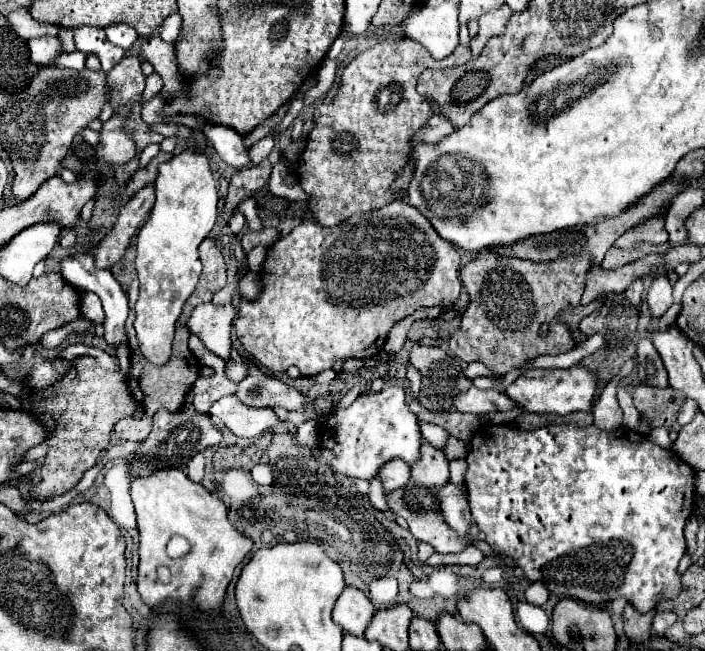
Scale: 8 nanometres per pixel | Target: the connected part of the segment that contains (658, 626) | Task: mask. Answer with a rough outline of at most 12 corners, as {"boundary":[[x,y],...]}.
{"boundary":[[657,613],[653,629],[663,635],[675,621],[675,613]]}

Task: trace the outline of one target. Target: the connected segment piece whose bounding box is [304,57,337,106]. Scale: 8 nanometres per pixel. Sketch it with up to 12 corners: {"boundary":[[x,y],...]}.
{"boundary":[[325,58],[317,71],[317,85],[305,96],[313,104],[335,82],[336,61]]}

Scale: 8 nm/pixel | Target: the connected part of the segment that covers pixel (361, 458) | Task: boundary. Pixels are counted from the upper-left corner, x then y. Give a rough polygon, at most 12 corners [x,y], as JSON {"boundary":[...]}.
{"boundary":[[393,385],[321,423],[335,473],[373,479],[421,459],[419,419]]}

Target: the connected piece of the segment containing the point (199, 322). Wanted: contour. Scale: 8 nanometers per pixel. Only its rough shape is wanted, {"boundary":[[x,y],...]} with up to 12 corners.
{"boundary":[[199,305],[189,329],[225,363],[235,307]]}

